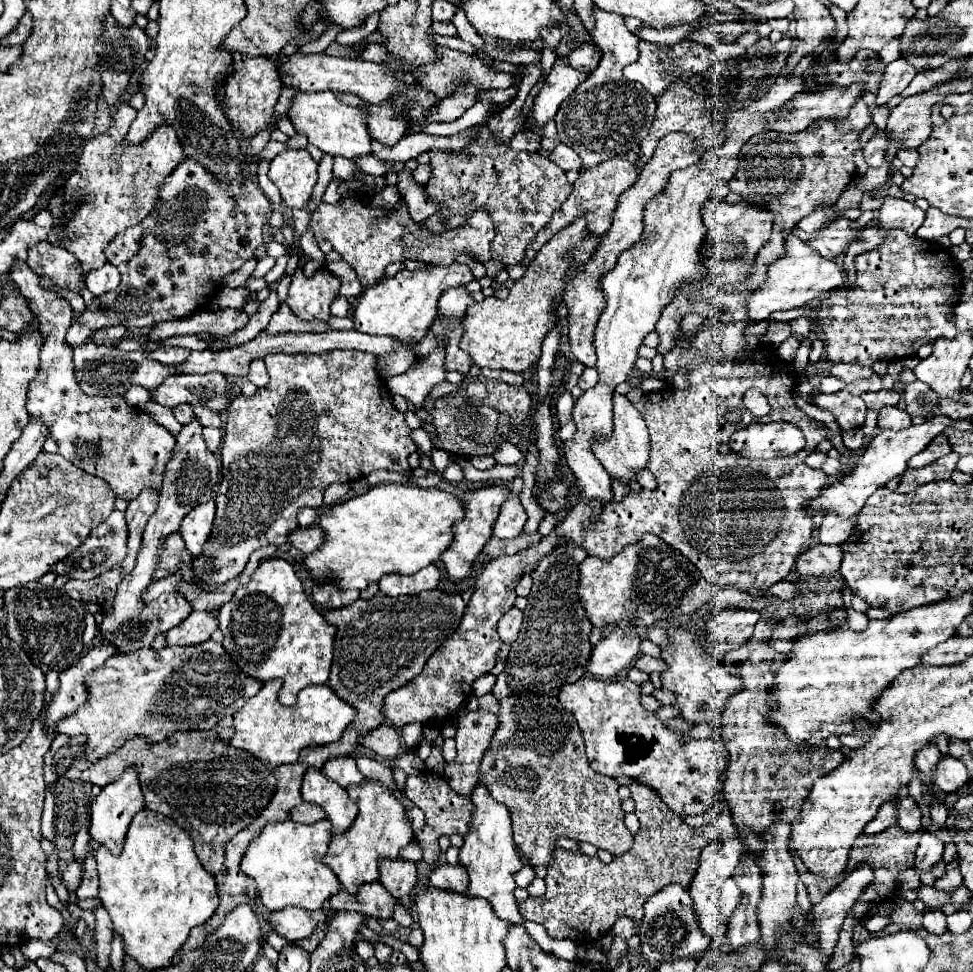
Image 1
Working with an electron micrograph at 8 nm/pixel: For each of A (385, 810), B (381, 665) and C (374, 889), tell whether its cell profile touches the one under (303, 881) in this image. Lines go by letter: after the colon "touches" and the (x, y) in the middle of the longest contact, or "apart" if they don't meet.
A: touches (332, 871)
B: touches (246, 851)
C: touches (332, 896)

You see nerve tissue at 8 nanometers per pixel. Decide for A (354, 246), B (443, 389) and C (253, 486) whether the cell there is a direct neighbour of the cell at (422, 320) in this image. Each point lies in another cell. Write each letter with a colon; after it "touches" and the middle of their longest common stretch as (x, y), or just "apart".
A: touches (442, 265)
B: apart
C: touches (375, 368)

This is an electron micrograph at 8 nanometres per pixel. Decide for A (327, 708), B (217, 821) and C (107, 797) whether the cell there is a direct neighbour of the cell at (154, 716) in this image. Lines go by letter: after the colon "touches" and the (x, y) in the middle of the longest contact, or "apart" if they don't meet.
A: touches (246, 701)
B: touches (146, 739)
C: apart

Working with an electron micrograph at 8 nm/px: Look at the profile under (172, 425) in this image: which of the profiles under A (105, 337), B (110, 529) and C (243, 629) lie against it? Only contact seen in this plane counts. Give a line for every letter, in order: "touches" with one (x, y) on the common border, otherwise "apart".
A: apart
B: apart
C: apart

